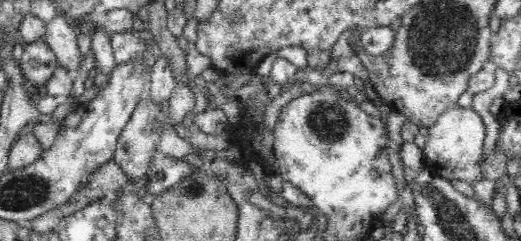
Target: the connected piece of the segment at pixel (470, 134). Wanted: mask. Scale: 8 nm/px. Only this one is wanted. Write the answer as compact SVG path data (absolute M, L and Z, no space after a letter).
M470 106L468 108L452 107L449 108L441 117L435 122L433 127L428 128L426 144L422 148L423 161L425 161L425 168L433 171L446 180L463 181L472 187L475 187L484 177L481 172L480 161L483 156L483 140L485 140L485 124L481 116L475 112Z

